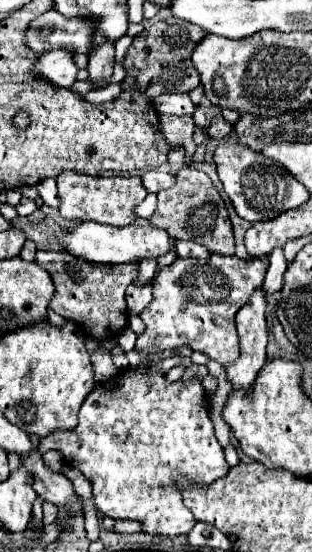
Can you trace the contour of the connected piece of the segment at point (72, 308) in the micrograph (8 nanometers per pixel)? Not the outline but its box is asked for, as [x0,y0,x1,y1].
[35,252,137,342]

